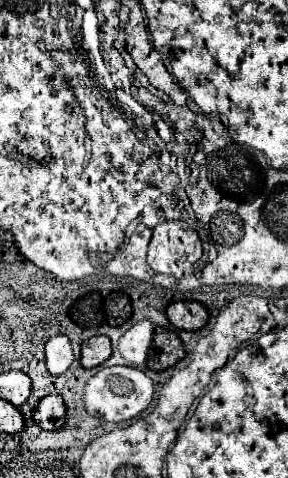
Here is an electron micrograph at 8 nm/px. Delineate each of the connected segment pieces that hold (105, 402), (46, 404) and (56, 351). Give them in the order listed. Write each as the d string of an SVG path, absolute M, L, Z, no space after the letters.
M107 366L89 378L83 392L83 406L89 416L107 422L125 422L141 414L153 400L153 382L139 368Z
M49 394L39 400L33 410L33 422L43 430L57 430L65 422L65 406L59 394Z
M57 334L57 336L49 338L49 342L45 344L47 370L53 376L59 376L61 372L65 372L65 368L69 368L71 362L73 362L73 350L71 350L69 338L63 336L63 334Z

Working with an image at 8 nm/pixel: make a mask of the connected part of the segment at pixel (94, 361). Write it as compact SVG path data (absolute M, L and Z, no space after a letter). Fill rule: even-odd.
M93 336L81 344L81 366L93 368L111 356L111 340L107 336Z

